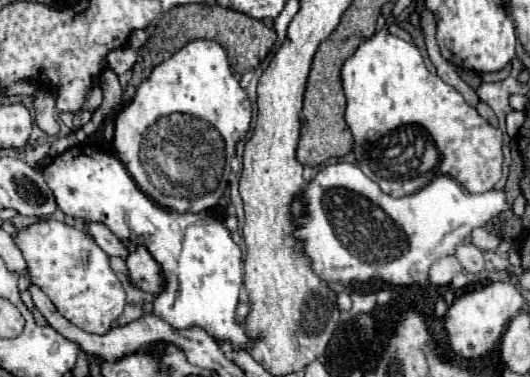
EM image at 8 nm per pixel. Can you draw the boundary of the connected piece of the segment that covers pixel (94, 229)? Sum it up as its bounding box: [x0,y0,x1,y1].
[88,222,128,258]

